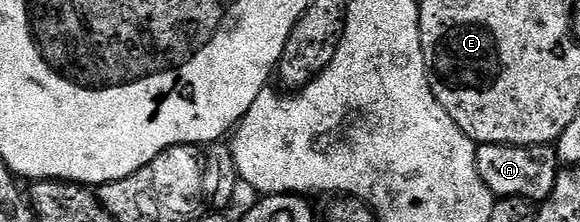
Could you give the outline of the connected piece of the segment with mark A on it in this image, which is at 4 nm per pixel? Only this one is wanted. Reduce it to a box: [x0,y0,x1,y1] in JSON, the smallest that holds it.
[476,145,562,203]

